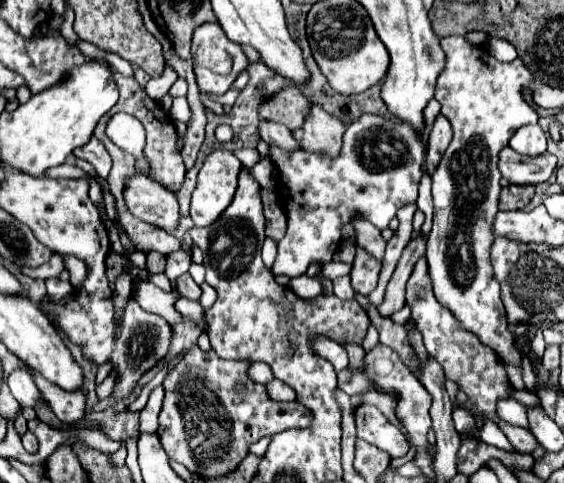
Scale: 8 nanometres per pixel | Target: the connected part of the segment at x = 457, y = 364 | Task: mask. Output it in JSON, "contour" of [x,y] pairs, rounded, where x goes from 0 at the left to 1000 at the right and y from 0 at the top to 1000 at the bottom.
{"contour":[[[745,534],[734,563],[727,567],[727,580],[720,588],[720,629],[730,642],[730,663],[738,667],[738,679],[752,700],[752,716],[755,716],[759,733],[766,733],[784,754],[791,783],[805,787],[812,795],[812,807],[819,807],[830,820],[830,832],[812,836],[812,841],[833,849],[840,861],[848,861],[855,870],[879,874],[883,886],[897,899],[901,915],[918,936],[940,940],[947,932],[947,919],[950,919],[947,903],[931,886],[908,882],[908,878],[887,870],[879,857],[879,832],[890,824],[901,824],[904,807],[908,807],[901,778],[897,778],[897,766],[894,766],[894,754],[883,745],[883,737],[872,720],[855,712],[848,704],[848,696],[837,692],[833,683],[823,683],[816,675],[816,667],[805,658],[805,650],[770,617],[755,534]]]}

